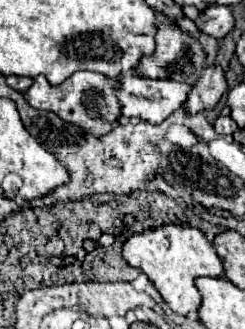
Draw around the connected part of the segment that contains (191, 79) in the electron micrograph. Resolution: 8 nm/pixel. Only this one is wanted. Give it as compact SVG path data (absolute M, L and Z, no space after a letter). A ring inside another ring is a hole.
M176 24L158 28L156 52L150 58L142 58L140 60L140 66L136 68L136 74L148 76L148 78L174 78L174 80L192 84L192 92L188 94L188 100L184 102L184 106L186 106L186 110L190 114L214 108L220 102L222 94L228 90L228 84L226 84L222 68L220 66L212 66L206 60L206 54L202 52L202 46L188 32L184 32Z

